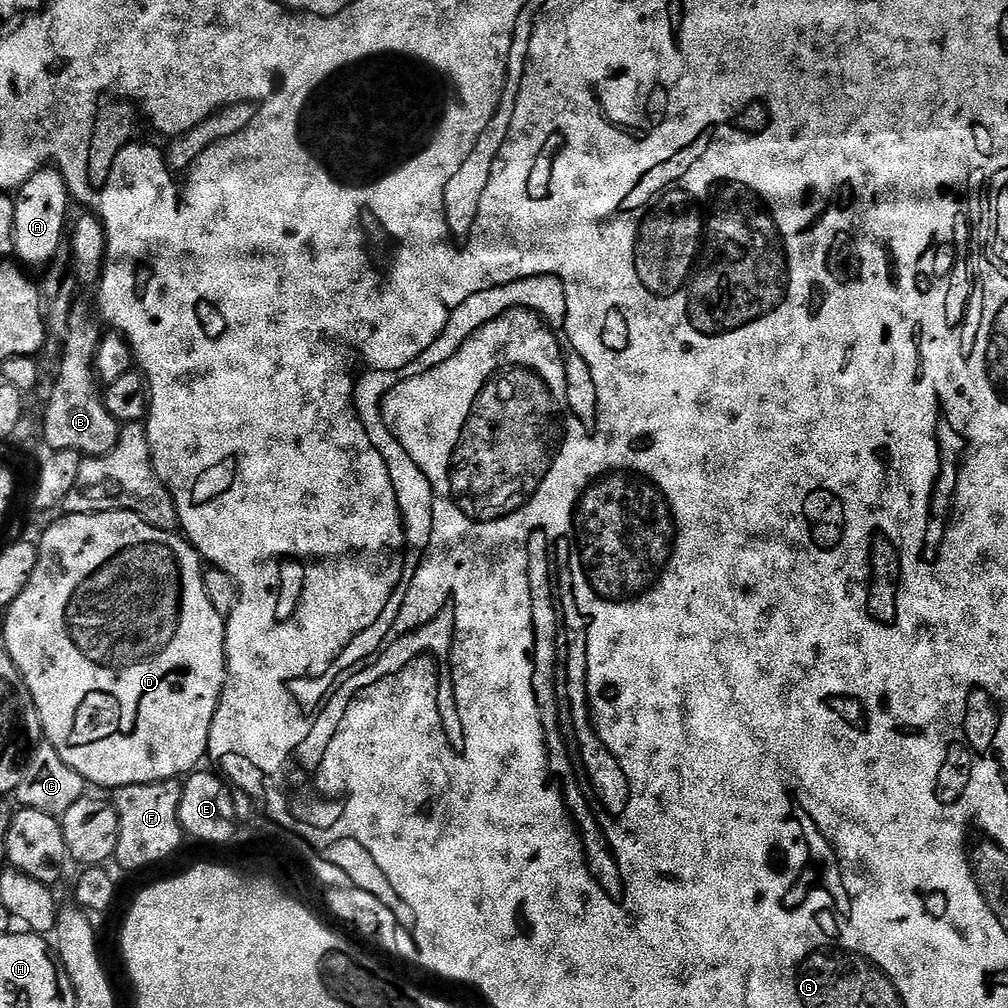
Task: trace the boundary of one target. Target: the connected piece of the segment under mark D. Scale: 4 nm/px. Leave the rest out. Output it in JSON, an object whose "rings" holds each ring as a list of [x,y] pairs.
{"rings":[[[115,511],[84,514],[74,513],[62,516],[61,520],[54,521],[41,534],[40,540],[38,539],[38,562],[34,566],[34,574],[30,574],[30,582],[26,582],[26,590],[22,590],[22,594],[18,594],[18,598],[6,610],[5,616],[8,617],[4,620],[4,644],[2,644],[2,648],[3,651],[8,653],[9,658],[14,662],[14,666],[18,666],[18,670],[22,674],[22,678],[26,682],[30,694],[34,698],[34,706],[38,706],[38,714],[44,727],[43,739],[47,743],[52,744],[54,750],[58,750],[62,762],[66,762],[66,766],[70,766],[70,770],[78,770],[78,774],[82,774],[85,782],[89,785],[97,784],[100,788],[108,788],[107,790],[115,790],[122,786],[153,784],[154,782],[162,782],[163,780],[175,780],[187,777],[201,767],[200,759],[205,759],[208,756],[210,726],[214,722],[214,714],[218,710],[218,702],[224,689],[224,679],[228,676],[228,659],[224,653],[226,620],[225,617],[218,614],[218,610],[214,610],[214,605],[210,603],[210,598],[206,598],[206,586],[204,585],[205,569],[203,567],[200,568],[202,557],[183,535],[177,534],[175,531],[167,532],[166,530],[158,529],[158,527],[148,524],[147,521],[136,513]]]}

